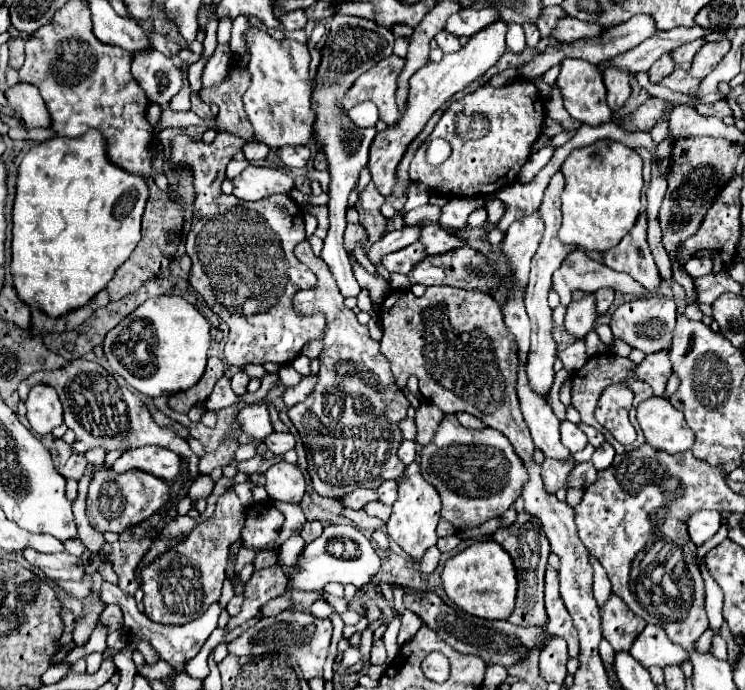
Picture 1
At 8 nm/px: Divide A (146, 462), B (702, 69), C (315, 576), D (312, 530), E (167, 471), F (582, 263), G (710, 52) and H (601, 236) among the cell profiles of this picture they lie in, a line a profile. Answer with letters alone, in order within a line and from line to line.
A E
B G
C
D
F
H

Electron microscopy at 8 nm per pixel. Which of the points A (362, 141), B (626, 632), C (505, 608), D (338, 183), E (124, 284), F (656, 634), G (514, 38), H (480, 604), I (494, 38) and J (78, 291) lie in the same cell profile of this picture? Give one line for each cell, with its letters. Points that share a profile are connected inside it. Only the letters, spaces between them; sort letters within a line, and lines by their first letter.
A D
B
C H
E
F
G
I
J

